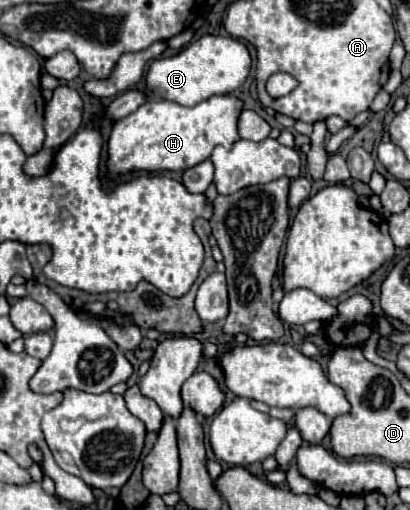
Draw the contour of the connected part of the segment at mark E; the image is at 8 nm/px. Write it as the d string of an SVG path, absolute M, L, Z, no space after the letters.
M202 36L172 56L156 58L146 72L146 88L158 98L194 106L216 94L230 94L242 86L250 72L252 60L248 48L230 36Z

